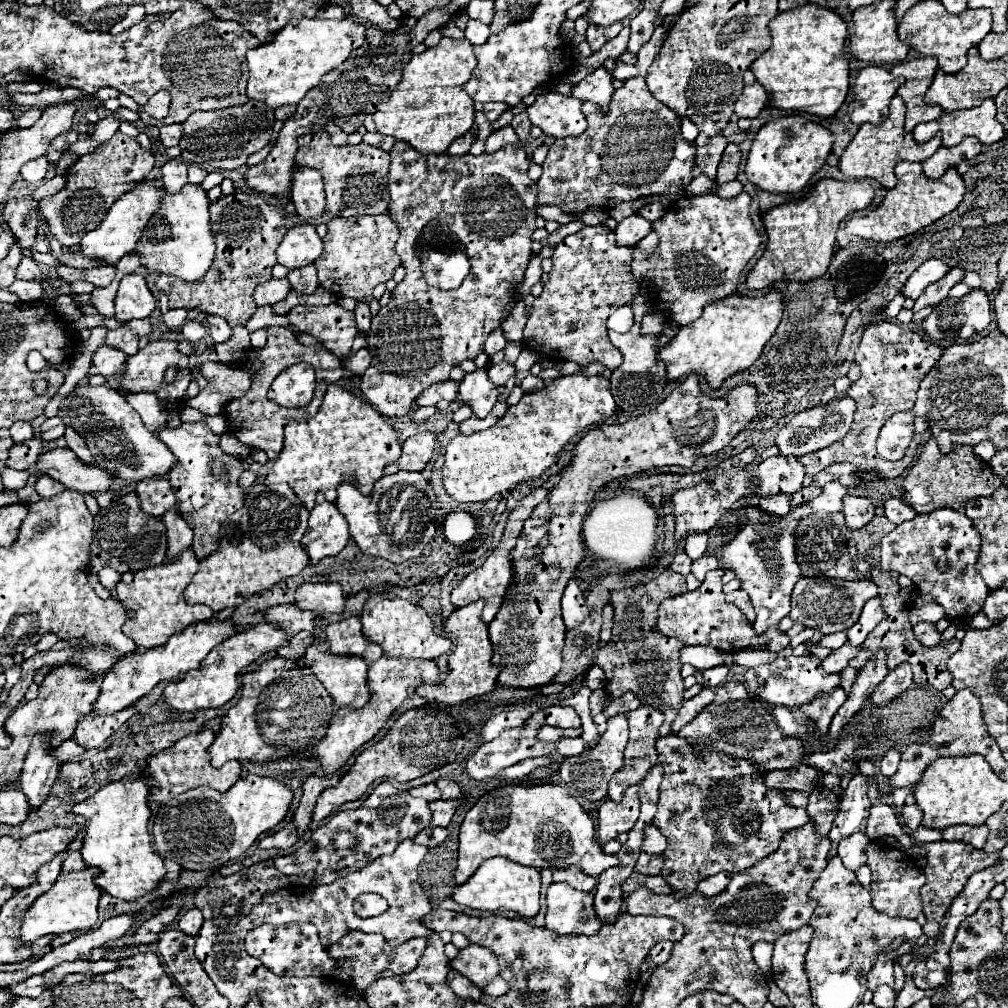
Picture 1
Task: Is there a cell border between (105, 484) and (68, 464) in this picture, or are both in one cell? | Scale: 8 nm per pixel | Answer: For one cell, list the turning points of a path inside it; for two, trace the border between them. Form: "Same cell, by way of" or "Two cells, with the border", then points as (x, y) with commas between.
Same cell, by way of (86, 475)

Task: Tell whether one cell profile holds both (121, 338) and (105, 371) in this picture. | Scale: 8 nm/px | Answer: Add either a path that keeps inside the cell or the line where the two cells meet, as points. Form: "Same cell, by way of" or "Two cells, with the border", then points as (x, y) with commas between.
Two cells, with the border (104, 343), (107, 346), (112, 346), (117, 350), (121, 350), (121, 352), (124, 352), (128, 357)

